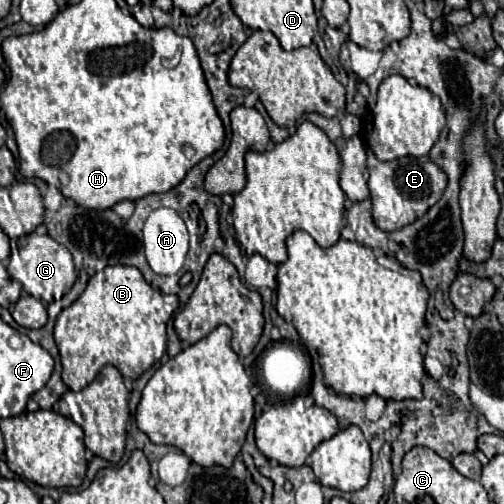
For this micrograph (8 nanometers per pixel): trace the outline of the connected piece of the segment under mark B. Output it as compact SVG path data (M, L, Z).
M108 266L96 272L80 298L64 308L56 320L54 340L62 360L62 380L74 392L88 386L106 366L116 366L124 378L134 380L166 352L164 294L154 290L138 268Z

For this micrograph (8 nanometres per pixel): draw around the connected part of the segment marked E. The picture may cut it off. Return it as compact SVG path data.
M366 148L368 154L368 188L370 188L370 198L372 198L372 216L378 228L382 230L398 230L416 218L424 216L424 212L434 206L444 188L446 188L446 174L428 158L396 158L390 162L380 162L370 148Z

